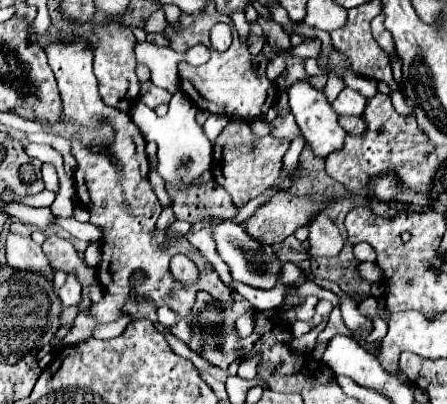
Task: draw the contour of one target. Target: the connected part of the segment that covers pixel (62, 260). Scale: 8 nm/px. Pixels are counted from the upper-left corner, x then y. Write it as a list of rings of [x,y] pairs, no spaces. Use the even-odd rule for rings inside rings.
[[[51,234],[43,242],[43,252],[49,258],[53,268],[61,268],[65,272],[75,272],[79,276],[79,280],[83,284],[83,308],[91,306],[91,300],[87,298],[87,288],[97,282],[95,280],[95,270],[85,266],[85,262],[77,256],[73,244],[55,236],[55,234]]]

